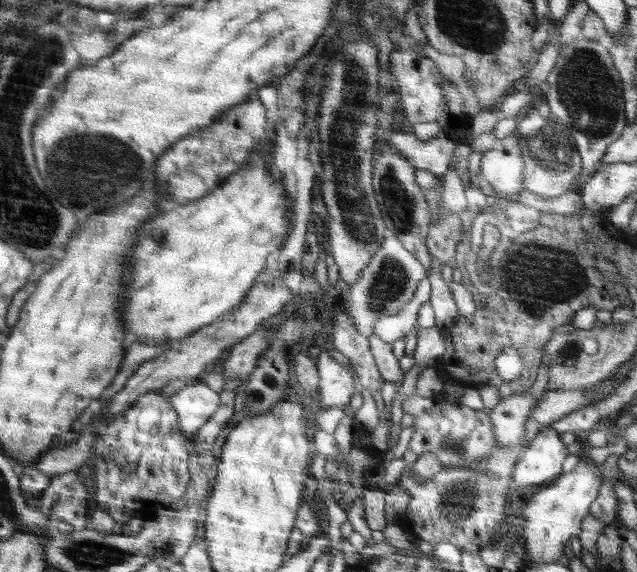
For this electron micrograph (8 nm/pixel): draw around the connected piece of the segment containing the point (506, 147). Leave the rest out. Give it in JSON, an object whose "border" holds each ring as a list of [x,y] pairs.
{"border":[[[513,131],[510,135],[502,139],[497,139],[493,147],[484,154],[480,162],[480,170],[478,173],[482,175],[484,181],[490,184],[498,193],[498,197],[506,197],[507,199],[516,200],[516,196],[520,192],[524,192],[524,171],[521,166],[521,150],[518,149],[518,133]]]}

